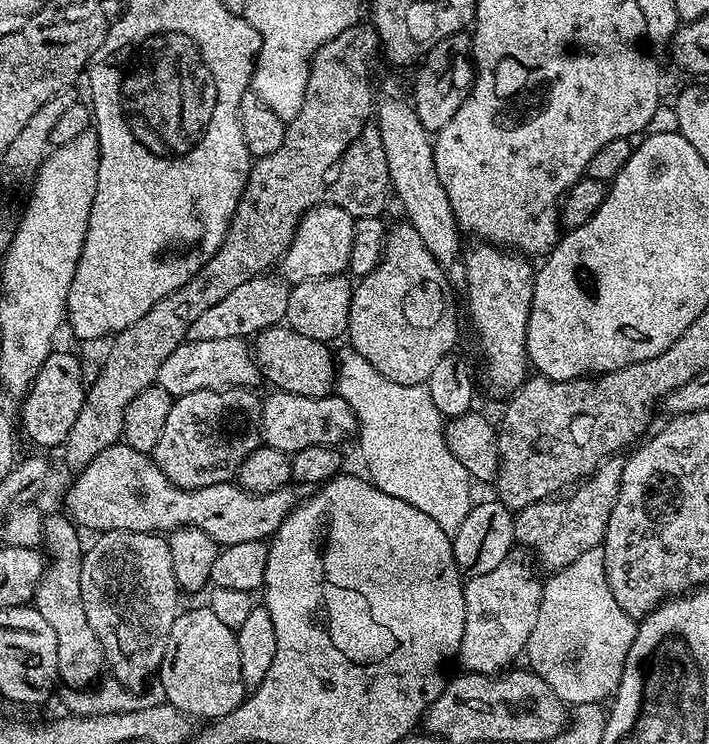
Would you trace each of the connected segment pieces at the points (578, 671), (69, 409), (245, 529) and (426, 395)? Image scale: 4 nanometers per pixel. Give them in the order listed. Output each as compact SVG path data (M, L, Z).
M603 547L586 550L582 558L574 558L570 566L557 568L549 576L552 577L543 581L544 593L538 610L538 622L534 622L534 630L528 639L527 667L537 672L565 705L600 704L604 699L607 701L620 685L624 663L636 637L637 621L626 614L626 610L614 602L614 594L610 594L604 569Z
M54 350L42 362L42 370L38 370L38 378L28 387L22 397L24 405L20 408L18 424L24 427L24 432L40 448L59 449L70 434L70 426L78 419L78 410L82 410L86 379L80 360L72 352Z
M123 442L99 452L85 468L79 469L77 476L80 477L64 496L63 511L73 524L81 529L93 528L96 534L116 528L157 534L167 534L174 528L197 528L206 530L221 546L267 541L298 503L291 487L266 494L247 492L236 482L179 488L162 474L149 453L134 450Z
M351 346L337 351L334 359L334 392L356 412L360 456L368 467L367 479L378 490L402 498L402 502L410 502L410 506L434 518L442 530L455 534L472 509L474 481L466 466L446 446L446 420L434 406L428 385L402 386L402 382L390 382Z

